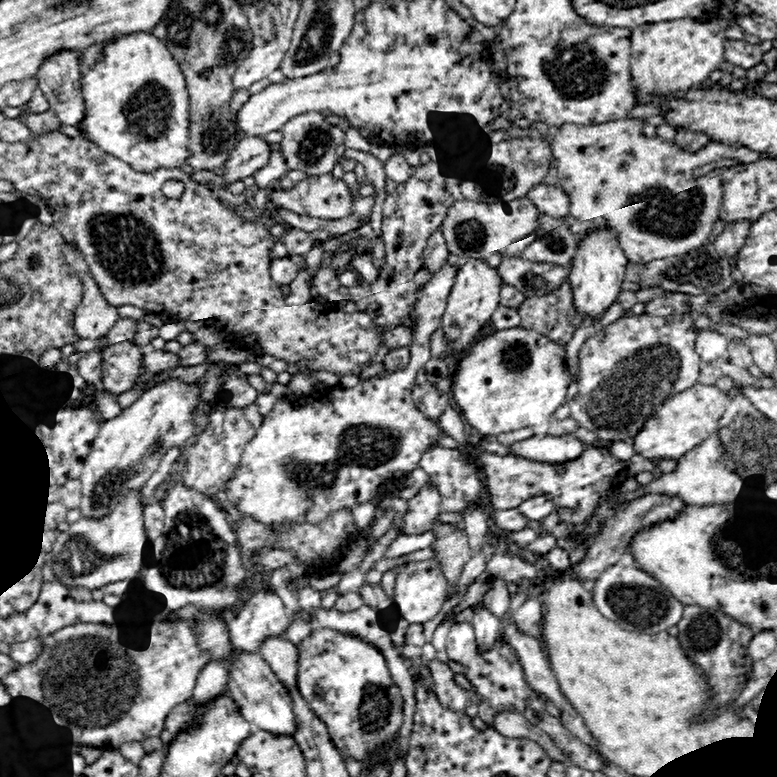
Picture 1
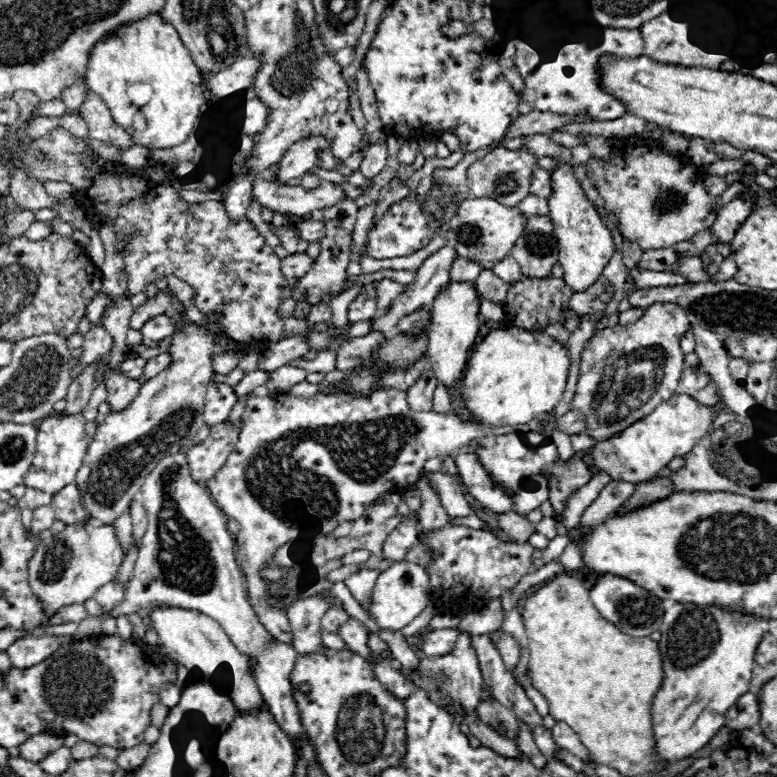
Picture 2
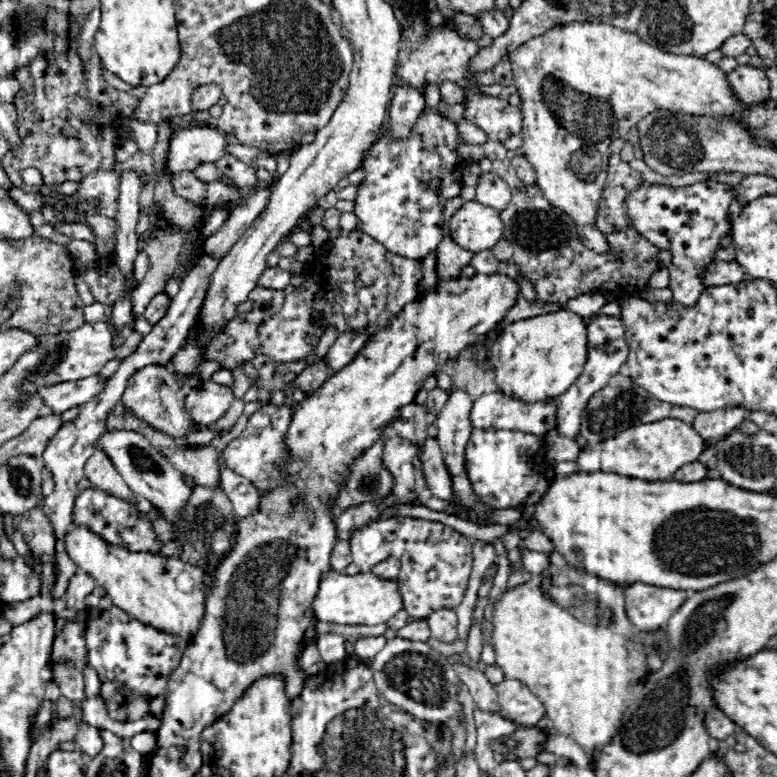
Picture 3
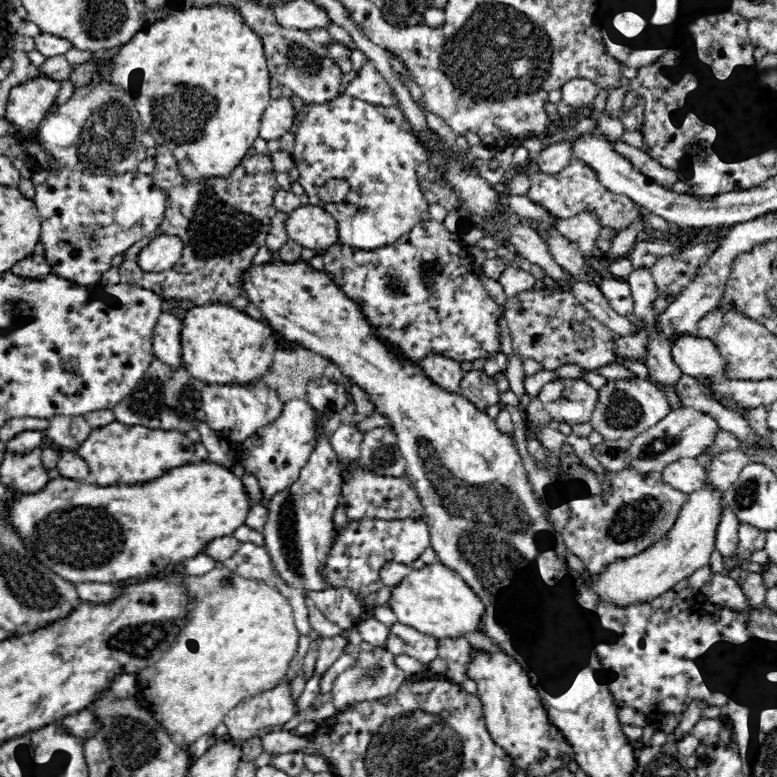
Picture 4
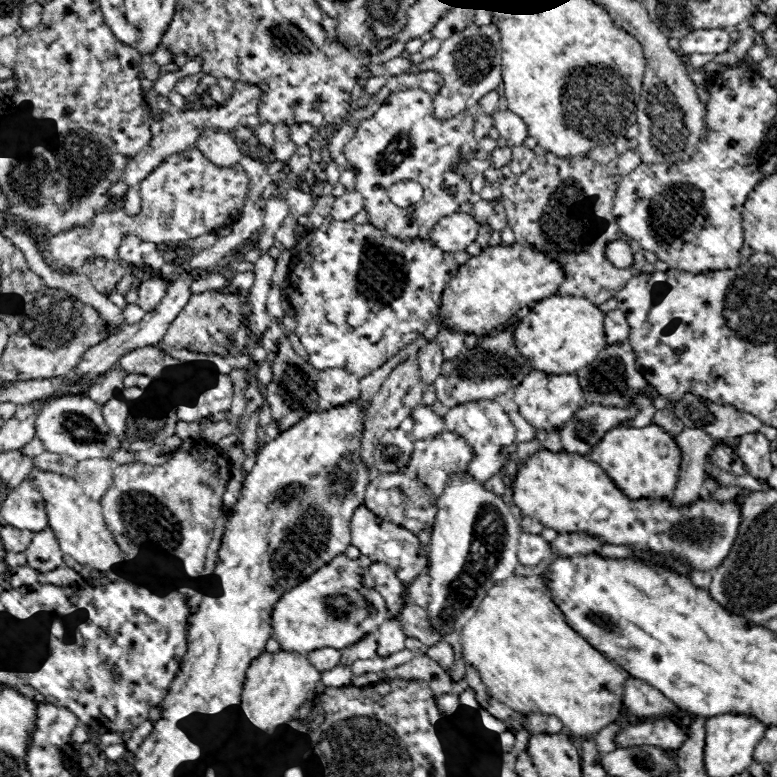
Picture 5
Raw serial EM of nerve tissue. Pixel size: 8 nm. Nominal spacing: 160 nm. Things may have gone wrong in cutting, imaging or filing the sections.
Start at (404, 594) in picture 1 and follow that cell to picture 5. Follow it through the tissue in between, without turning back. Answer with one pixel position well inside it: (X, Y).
(333, 608)

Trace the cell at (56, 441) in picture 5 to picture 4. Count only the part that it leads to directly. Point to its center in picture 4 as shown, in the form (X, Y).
(683, 433)

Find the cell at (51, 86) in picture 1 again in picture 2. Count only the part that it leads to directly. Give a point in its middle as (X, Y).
(93, 110)

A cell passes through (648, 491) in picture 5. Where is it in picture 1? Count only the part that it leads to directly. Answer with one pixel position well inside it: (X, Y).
(685, 421)

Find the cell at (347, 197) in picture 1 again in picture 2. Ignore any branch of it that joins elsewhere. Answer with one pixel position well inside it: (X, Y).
(292, 199)

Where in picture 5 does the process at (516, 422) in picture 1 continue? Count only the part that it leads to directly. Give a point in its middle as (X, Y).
(563, 334)

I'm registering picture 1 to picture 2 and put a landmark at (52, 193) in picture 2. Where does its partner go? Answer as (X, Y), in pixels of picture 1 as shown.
(40, 197)

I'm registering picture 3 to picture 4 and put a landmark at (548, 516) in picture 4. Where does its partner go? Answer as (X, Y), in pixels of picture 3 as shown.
(228, 516)

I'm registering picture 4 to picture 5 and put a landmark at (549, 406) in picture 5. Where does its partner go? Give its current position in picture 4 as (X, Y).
(227, 406)

